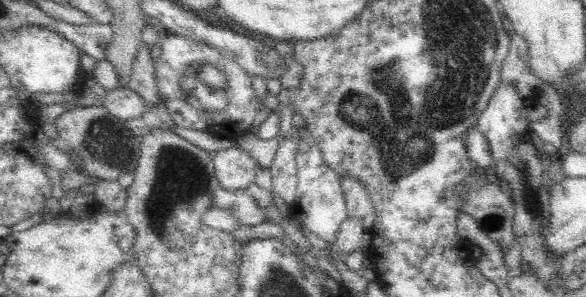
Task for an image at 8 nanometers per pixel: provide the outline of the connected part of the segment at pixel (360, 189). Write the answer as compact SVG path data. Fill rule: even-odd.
M340 176L340 183L346 198L348 216L360 218L366 230L369 231L375 222L375 213L364 183L354 176Z

